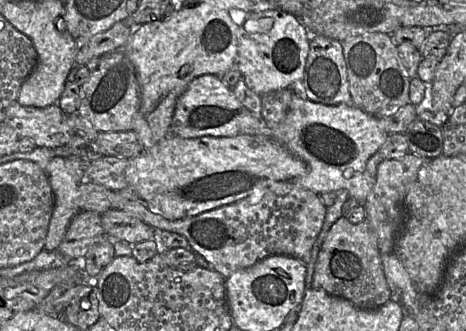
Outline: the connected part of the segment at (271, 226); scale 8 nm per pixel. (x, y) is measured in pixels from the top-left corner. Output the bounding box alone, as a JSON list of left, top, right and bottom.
[117,181,327,278]

